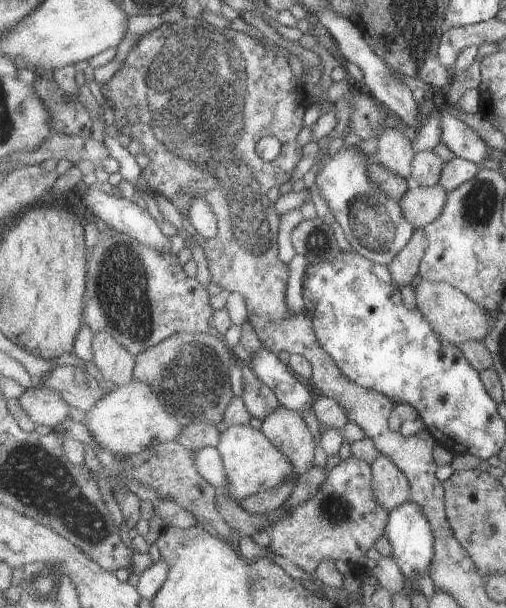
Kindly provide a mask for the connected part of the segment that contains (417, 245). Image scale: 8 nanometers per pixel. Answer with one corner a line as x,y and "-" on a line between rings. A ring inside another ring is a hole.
414,228
406,245
388,263
390,277
396,286
408,285
417,275
417,267
426,251
426,235
424,229

